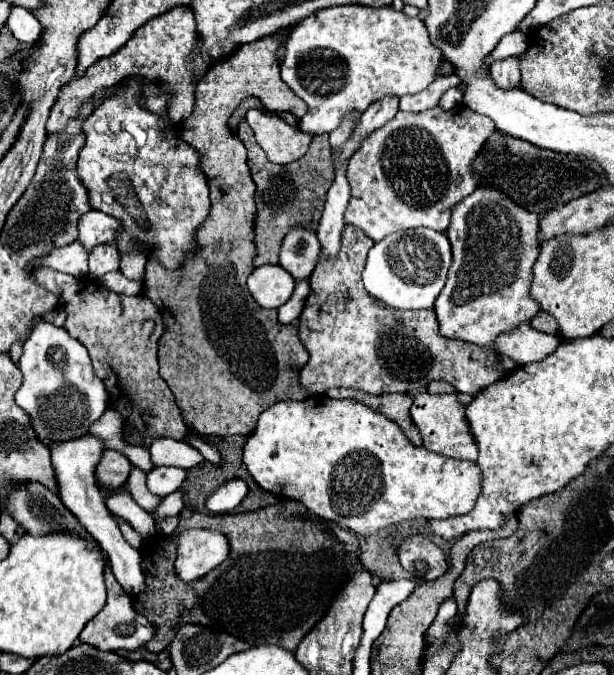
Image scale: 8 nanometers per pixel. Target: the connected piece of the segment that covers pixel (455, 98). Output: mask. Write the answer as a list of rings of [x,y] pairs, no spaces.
[[[448,89],[444,95],[442,95],[442,99],[440,99],[440,107],[442,109],[452,109],[453,107],[458,107],[458,105],[462,104],[463,94],[460,89]]]

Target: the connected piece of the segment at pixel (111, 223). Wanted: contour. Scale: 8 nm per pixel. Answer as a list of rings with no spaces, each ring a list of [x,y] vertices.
[[[88,211],[78,219],[78,239],[90,253],[100,243],[114,245],[114,233],[120,229],[118,221],[100,211]]]

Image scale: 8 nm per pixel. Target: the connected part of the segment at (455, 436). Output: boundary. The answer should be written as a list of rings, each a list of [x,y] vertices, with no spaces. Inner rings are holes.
[[[418,393],[418,399],[414,399],[410,407],[410,417],[414,425],[418,427],[422,435],[422,445],[438,455],[452,457],[452,459],[466,459],[466,461],[476,461],[478,449],[470,437],[470,429],[466,425],[464,417],[464,405],[456,401],[454,393],[444,393],[444,395],[430,395],[430,393]]]

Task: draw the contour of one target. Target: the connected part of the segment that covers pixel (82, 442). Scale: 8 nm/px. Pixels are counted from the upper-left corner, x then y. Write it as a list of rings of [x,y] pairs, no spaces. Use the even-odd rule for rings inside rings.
[[[82,437],[78,441],[66,441],[66,445],[54,445],[52,451],[52,467],[56,471],[56,481],[58,481],[58,493],[62,503],[78,517],[78,521],[86,527],[86,531],[98,541],[102,551],[108,557],[108,563],[112,567],[114,577],[118,583],[124,587],[124,591],[136,595],[144,591],[144,573],[140,567],[140,551],[130,547],[124,537],[120,535],[116,523],[110,517],[110,511],[104,505],[104,493],[100,493],[100,487],[96,487],[96,477],[94,477],[94,467],[104,451],[104,443],[94,437]]]

